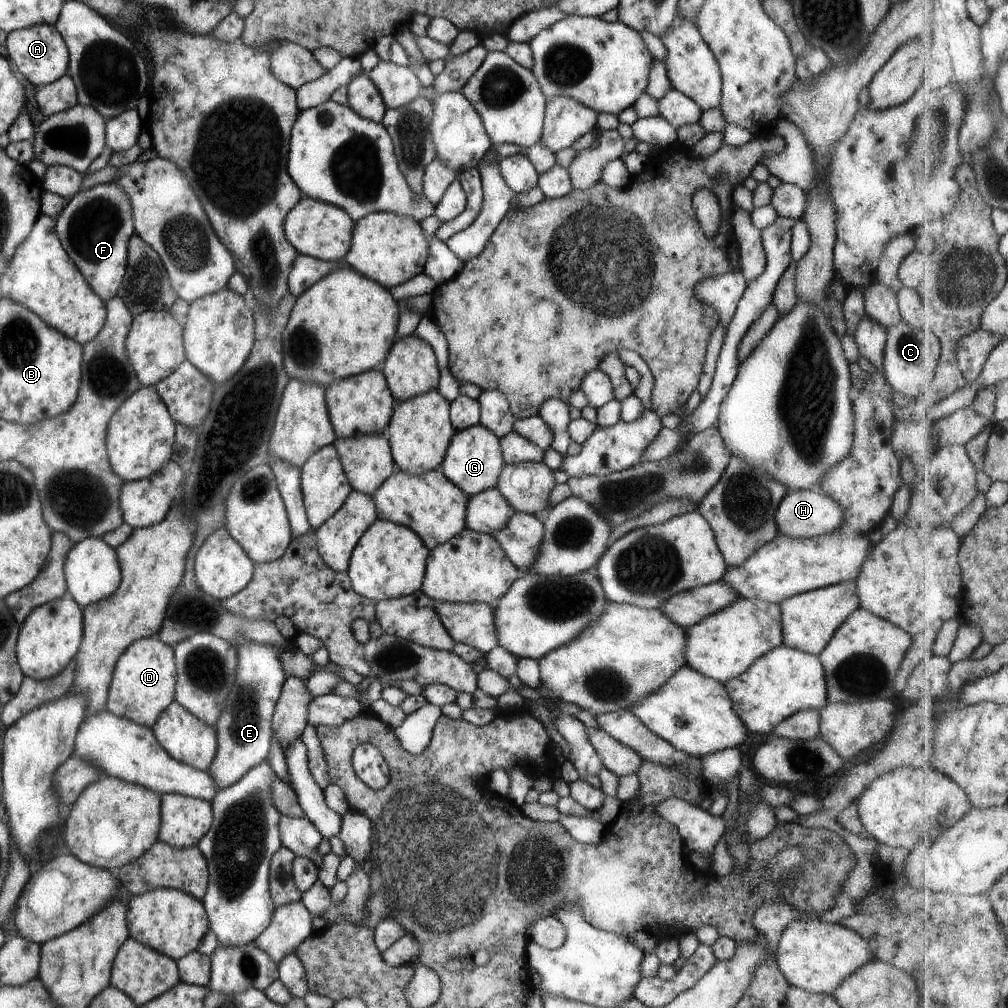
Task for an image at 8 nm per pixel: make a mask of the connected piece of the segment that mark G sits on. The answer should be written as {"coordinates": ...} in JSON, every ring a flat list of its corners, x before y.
{"coordinates":[[478,423,454,433,440,469,452,484,455,484,468,497,471,497,484,492,484,490,496,488,504,465,505,460,500,438,492,430]]}

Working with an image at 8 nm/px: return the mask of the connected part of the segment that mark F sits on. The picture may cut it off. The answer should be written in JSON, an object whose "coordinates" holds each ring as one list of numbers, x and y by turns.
{"coordinates":[[114,182,98,184,70,197,55,221,56,232,66,254,84,275,92,290,105,303,116,297,126,272,128,242,136,232,128,196]]}

